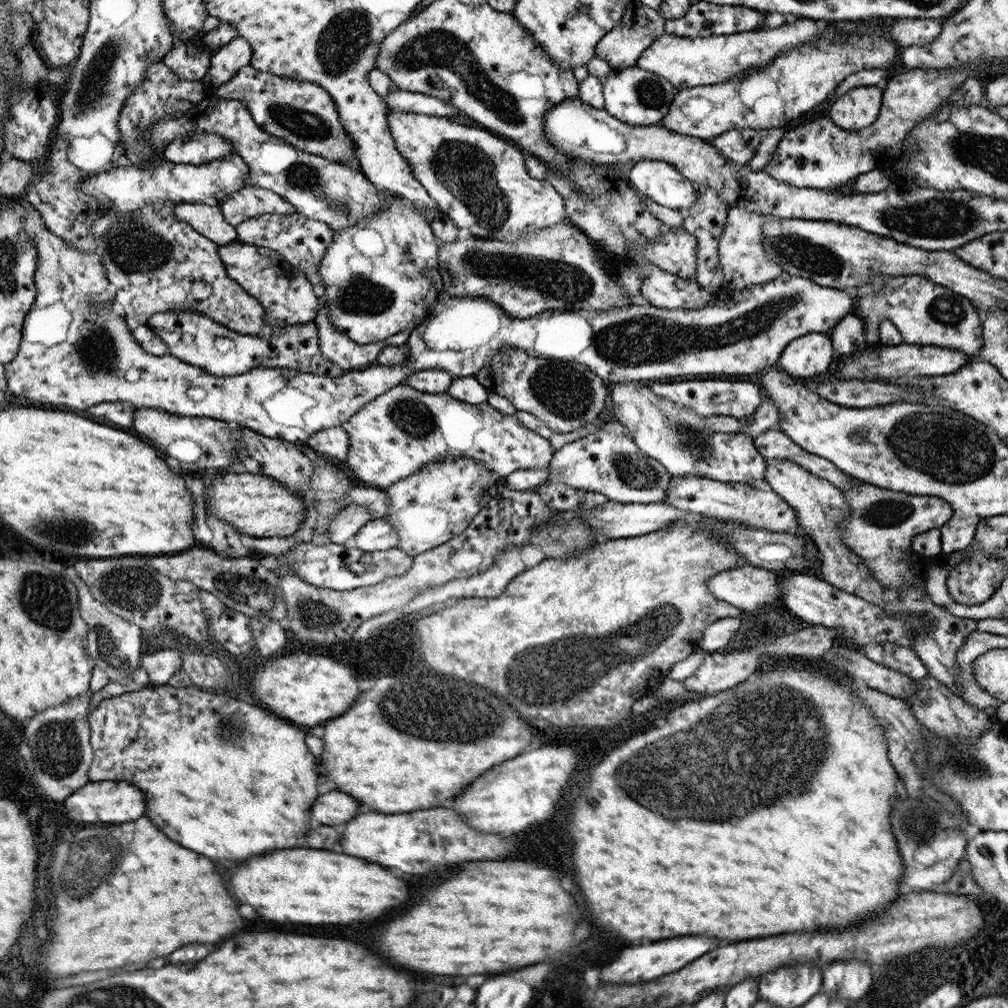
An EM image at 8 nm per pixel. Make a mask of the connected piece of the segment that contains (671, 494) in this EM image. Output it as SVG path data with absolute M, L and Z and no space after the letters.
M696 476L674 477L666 492L663 502L674 508L734 522L751 529L792 533L811 540L811 536L799 525L796 511L774 491L767 492L744 483L718 482Z

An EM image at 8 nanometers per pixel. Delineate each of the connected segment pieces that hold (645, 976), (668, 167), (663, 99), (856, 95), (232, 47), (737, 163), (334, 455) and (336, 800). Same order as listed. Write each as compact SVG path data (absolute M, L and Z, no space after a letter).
M682 936L682 938L672 938L672 940L660 940L650 946L636 946L636 948L626 948L620 952L620 956L610 964L608 968L602 970L600 982L604 984L631 984L638 982L648 982L660 976L677 972L690 965L697 958L701 958L710 948L718 946L718 940L702 938L702 936Z
M637 162L626 179L639 193L672 210L688 212L697 201L698 190L694 182L684 178L669 162Z
M636 65L612 69L603 83L604 109L630 126L656 125L666 116L676 90L668 80Z
M883 85L854 87L835 99L828 110L829 119L844 130L860 131L880 114Z
M242 37L232 39L212 55L208 74L201 81L207 90L226 84L243 66L250 65L251 46Z
M750 128L734 129L709 140L735 168L748 164L762 142L762 132Z
M339 425L312 434L306 444L316 454L330 458L332 461L343 463L346 455L348 455L350 439L348 432L342 429L342 425Z
M342 792L322 794L312 806L312 818L322 824L346 824L352 816L358 814L360 804Z

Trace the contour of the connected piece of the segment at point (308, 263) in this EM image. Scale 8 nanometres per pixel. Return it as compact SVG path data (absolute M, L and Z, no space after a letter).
M262 214L261 217L250 218L249 221L242 222L235 227L237 238L251 245L268 247L277 250L290 264L305 271L308 279L320 290L324 289L323 280L319 273L321 260L324 258L326 250L332 244L335 231L325 223L318 220L294 214Z

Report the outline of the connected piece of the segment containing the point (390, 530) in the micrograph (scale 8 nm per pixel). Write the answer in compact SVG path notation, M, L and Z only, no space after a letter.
M373 518L352 537L350 544L363 552L386 551L399 548L399 536L388 519Z

